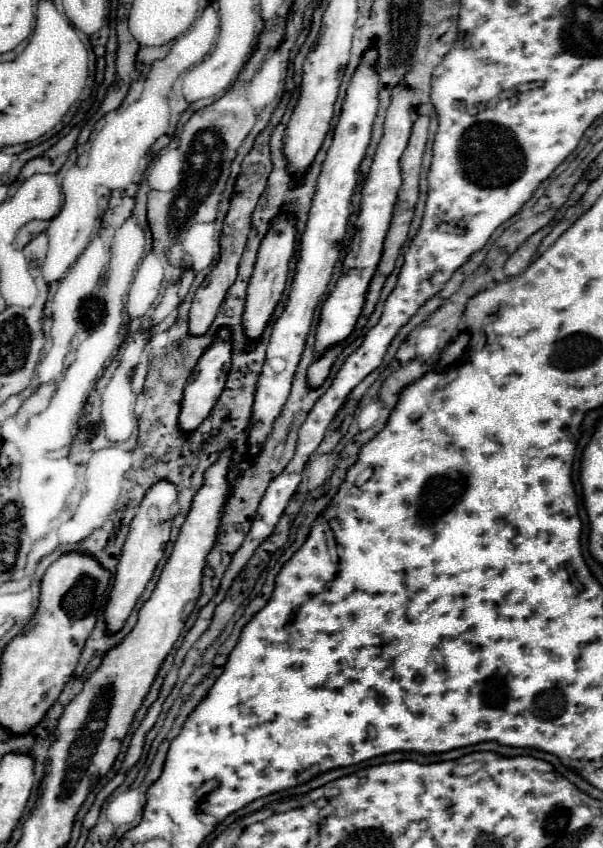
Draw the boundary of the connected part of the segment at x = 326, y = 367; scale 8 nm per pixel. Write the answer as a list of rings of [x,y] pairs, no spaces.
[[[327,351],[321,359],[317,359],[309,367],[309,371],[307,371],[307,385],[311,389],[317,389],[317,387],[321,387],[325,383],[325,379],[329,377],[329,371],[331,371],[331,367],[333,367],[333,363],[335,363],[337,357],[339,355],[331,355],[331,351]]]

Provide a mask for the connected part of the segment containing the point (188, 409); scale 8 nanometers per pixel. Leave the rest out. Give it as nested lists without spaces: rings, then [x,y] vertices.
[[[219,329],[217,339],[203,353],[203,357],[199,359],[191,377],[187,379],[187,385],[183,391],[181,413],[179,413],[179,429],[181,431],[195,431],[195,427],[199,427],[199,423],[203,423],[203,419],[207,419],[207,415],[211,413],[213,405],[217,403],[217,399],[225,387],[229,369],[231,369],[231,337],[229,337],[229,329]]]

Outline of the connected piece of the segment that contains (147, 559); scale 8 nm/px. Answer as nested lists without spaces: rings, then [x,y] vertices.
[[[159,481],[157,485],[153,485],[147,491],[135,519],[131,521],[131,529],[129,529],[129,535],[125,539],[119,563],[117,563],[113,591],[111,591],[107,607],[105,607],[105,623],[107,623],[107,633],[109,635],[123,629],[129,613],[137,605],[137,599],[145,591],[145,587],[151,581],[151,575],[153,575],[159,559],[163,557],[163,549],[165,549],[165,545],[169,541],[169,533],[171,533],[171,519],[173,519],[173,509],[175,509],[173,503],[175,503],[175,499],[177,499],[175,487],[171,483],[167,483],[167,481]]]

